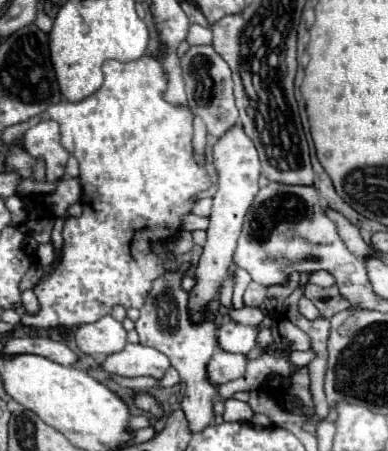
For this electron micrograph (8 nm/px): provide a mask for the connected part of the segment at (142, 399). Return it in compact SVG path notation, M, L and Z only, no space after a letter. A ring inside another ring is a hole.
M137 392L137 394L133 396L133 402L135 402L137 408L149 412L151 416L163 418L163 406L161 406L161 402L159 402L151 392Z

